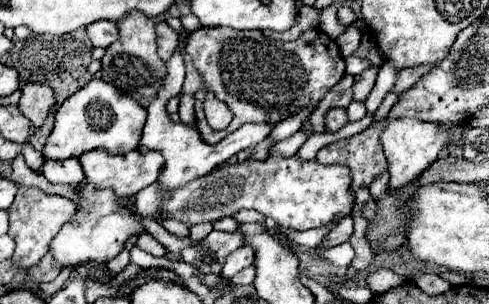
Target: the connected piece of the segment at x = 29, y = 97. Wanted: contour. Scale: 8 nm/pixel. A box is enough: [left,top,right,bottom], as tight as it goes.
[18,84,56,128]

